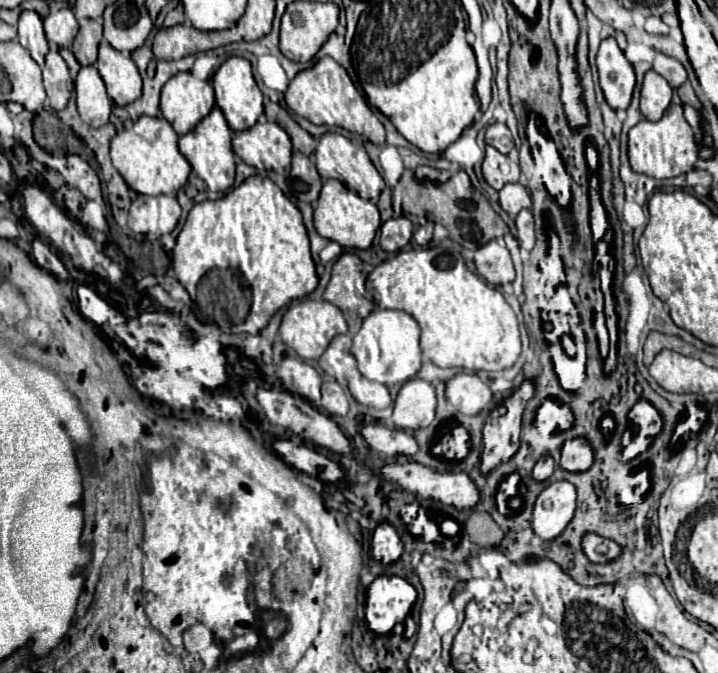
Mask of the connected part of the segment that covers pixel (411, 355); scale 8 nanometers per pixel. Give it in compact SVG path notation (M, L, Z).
M374 310L362 322L362 328L354 336L352 354L358 360L358 370L368 380L380 382L384 386L404 384L414 378L422 368L422 350L420 350L420 326L418 322L400 310Z

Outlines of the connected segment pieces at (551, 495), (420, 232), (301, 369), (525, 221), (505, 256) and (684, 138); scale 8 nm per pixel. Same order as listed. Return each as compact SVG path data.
M562 480L548 484L534 504L532 530L546 542L558 538L572 520L574 508L576 490L570 482Z
M428 222L428 224L420 226L420 228L414 232L414 240L416 240L416 244L420 244L422 248L426 248L426 246L428 246L428 242L432 240L432 228L434 228L434 224L432 224L432 222Z
M284 358L276 370L282 388L306 398L310 404L320 406L320 374L302 358Z
M522 210L516 218L516 238L520 240L520 246L526 248L526 250L532 250L534 248L534 242L536 242L536 236L534 236L534 216L530 210Z
M490 240L488 244L476 250L474 262L478 274L484 276L484 280L490 282L492 286L502 286L506 282L512 282L516 276L508 248L500 246L496 240Z
M676 104L668 106L668 110L658 122L650 122L646 118L640 120L628 132L628 158L634 172L646 174L656 180L676 178L680 174L694 170L698 162L698 140L696 140L696 132L684 118L682 106Z

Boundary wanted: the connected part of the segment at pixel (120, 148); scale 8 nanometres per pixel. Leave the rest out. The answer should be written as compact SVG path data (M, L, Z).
M140 116L132 128L118 132L110 142L110 156L114 168L126 180L126 184L134 192L148 196L170 194L174 190L180 190L192 172L188 160L178 150L178 134L174 132L168 120L158 116Z

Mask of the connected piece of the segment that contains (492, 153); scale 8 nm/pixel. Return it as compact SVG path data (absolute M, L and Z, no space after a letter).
M486 146L486 158L482 164L482 174L494 190L500 190L508 182L518 182L520 166L512 156L506 156L506 154L498 152L496 148Z

